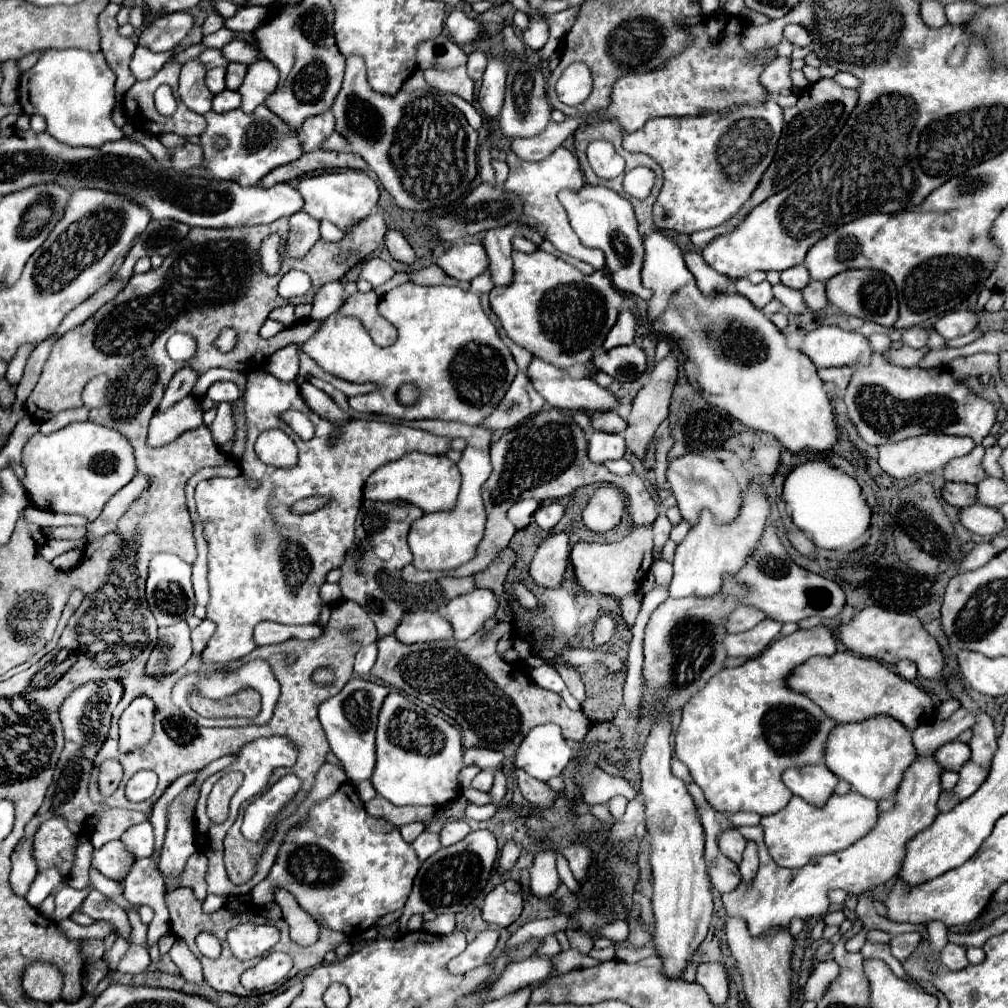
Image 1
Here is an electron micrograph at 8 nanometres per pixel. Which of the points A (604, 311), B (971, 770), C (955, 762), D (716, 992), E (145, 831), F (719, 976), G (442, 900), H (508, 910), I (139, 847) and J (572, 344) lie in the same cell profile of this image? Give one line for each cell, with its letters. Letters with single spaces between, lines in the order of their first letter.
A J
B
C
D F
E I
G
H

